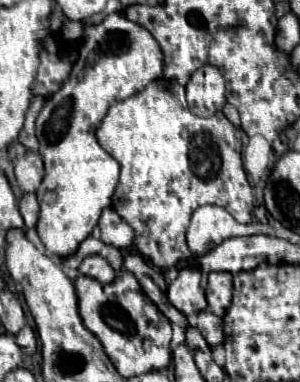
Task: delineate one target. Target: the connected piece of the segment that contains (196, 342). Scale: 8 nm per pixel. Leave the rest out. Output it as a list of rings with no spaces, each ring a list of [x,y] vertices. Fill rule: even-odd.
[[[193,326],[187,328],[187,346],[189,346],[191,350],[197,350],[197,348],[199,348],[199,350],[207,350],[207,352],[211,350],[209,344],[207,344],[207,340],[205,340],[205,338],[201,336],[201,332],[199,332],[197,328],[193,328]]]

